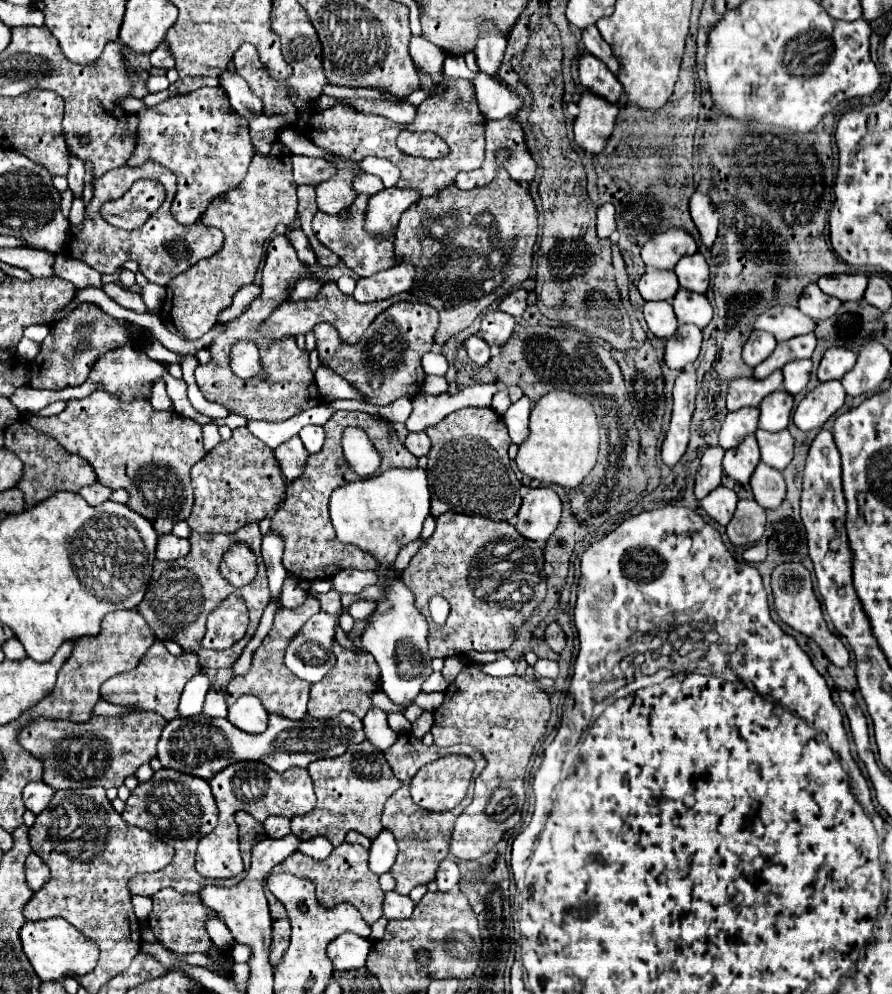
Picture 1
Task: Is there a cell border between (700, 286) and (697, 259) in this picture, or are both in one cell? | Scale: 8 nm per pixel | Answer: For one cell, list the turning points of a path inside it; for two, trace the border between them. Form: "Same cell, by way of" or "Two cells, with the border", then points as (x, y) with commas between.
Same cell, by way of (698, 273)

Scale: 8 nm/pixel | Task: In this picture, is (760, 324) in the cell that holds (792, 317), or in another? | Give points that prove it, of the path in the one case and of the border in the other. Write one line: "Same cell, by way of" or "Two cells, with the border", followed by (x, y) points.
Same cell, by way of (792, 318)

